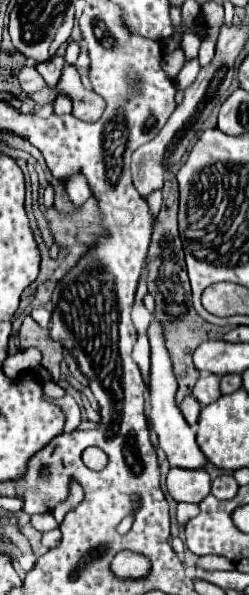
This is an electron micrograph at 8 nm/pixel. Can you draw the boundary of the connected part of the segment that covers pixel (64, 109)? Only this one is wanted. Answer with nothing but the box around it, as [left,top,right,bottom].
[55,93,71,115]

